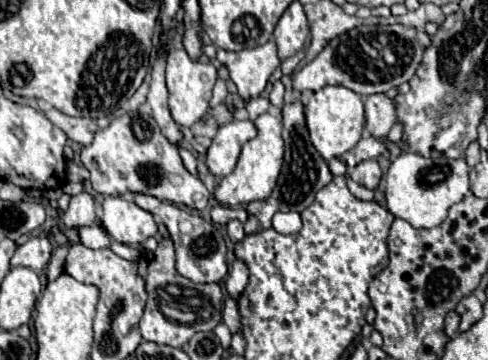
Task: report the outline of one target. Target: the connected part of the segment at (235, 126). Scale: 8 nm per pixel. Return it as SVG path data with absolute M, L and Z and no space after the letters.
M232 120L222 128L218 128L206 152L208 170L218 178L228 176L238 162L242 144L252 140L254 136L256 136L256 126L252 120Z

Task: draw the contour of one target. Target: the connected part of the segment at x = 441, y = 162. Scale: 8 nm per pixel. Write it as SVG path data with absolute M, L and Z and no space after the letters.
M404 152L392 160L386 172L386 206L388 210L414 228L434 228L446 216L452 204L460 202L470 190L468 164L464 158L424 158L416 152Z

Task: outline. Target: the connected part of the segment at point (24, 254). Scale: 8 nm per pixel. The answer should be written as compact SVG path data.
M34 236L26 244L16 248L16 252L10 260L10 266L12 268L26 266L26 268L32 268L34 272L40 272L50 262L50 254L52 254L52 244L48 242L48 238L46 236Z

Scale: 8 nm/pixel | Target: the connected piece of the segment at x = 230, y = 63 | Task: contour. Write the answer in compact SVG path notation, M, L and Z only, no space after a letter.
M274 40L264 46L228 51L217 48L216 59L230 72L232 82L238 86L238 94L244 100L256 98L264 92L270 74L280 66Z

